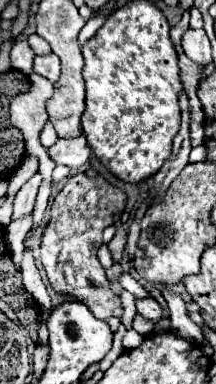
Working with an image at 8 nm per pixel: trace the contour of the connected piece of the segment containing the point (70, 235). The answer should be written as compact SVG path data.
M76 174L68 178L66 186L54 198L50 220L42 234L40 260L54 292L74 296L100 320L108 320L112 316L122 318L120 298L110 290L110 282L96 258L96 252L102 244L104 228L112 226L114 214L124 212L124 208L126 194L120 188L112 186L102 176Z

